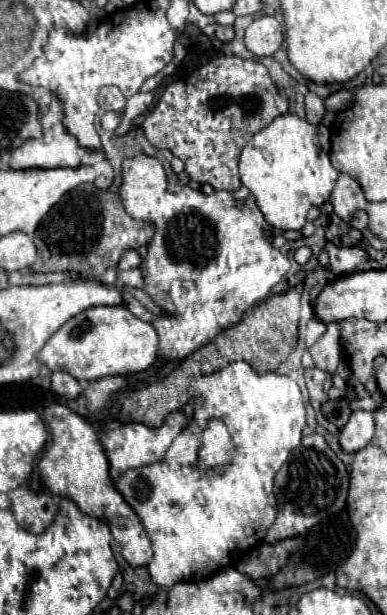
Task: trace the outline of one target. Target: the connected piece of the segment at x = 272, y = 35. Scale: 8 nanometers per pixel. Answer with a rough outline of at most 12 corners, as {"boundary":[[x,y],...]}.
{"boundary":[[260,16],[246,28],[252,54],[272,56],[284,42],[274,16]]}

